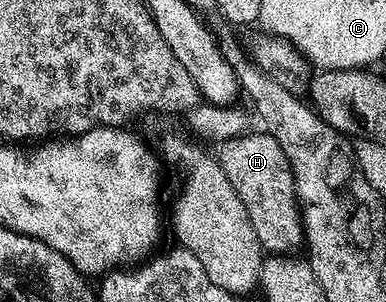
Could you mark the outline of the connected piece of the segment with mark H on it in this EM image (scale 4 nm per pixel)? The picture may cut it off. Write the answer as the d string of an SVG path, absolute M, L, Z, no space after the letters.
M245 134L226 140L217 145L216 159L218 165L228 174L232 190L240 194L248 218L252 218L252 227L256 229L256 238L263 253L294 254L304 244L302 209L298 203L298 194L294 185L294 175L284 150L276 138L259 134Z

